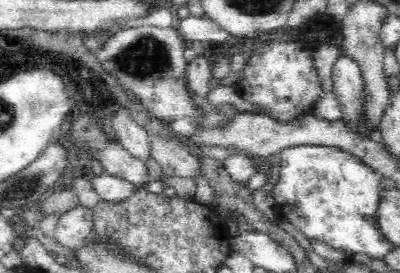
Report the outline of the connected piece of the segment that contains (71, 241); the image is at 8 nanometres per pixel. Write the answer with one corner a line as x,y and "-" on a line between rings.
82,206
58,216
52,238
73,252
86,247
91,238
93,211

